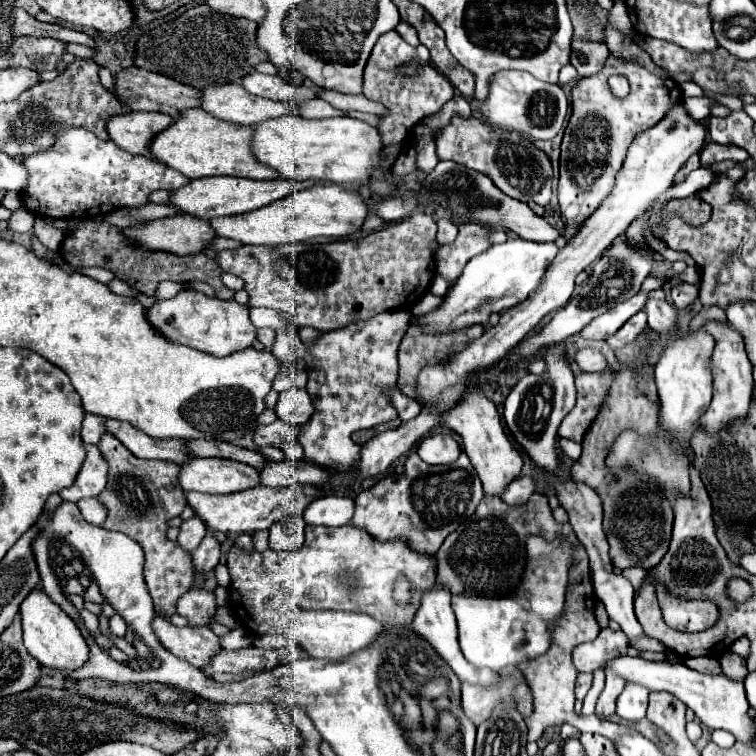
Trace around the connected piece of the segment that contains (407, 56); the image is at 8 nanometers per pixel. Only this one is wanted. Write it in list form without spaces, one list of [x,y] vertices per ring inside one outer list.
[[[388,31],[386,35],[382,35],[382,39],[378,39],[378,43],[374,45],[374,51],[370,53],[370,59],[364,67],[362,95],[366,99],[382,103],[388,109],[386,115],[380,115],[380,123],[376,125],[384,147],[402,145],[406,139],[410,139],[412,129],[426,115],[438,113],[442,109],[442,105],[450,99],[450,95],[454,95],[454,87],[448,83],[448,79],[442,73],[434,71],[432,65],[424,67],[424,71],[414,79],[400,77],[396,73],[398,63],[408,63],[414,57],[416,57],[416,49],[410,47],[406,41],[402,41],[396,31]]]

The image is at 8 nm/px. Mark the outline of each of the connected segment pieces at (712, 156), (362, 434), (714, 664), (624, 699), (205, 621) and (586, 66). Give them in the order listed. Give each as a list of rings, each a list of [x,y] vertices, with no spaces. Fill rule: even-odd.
[[[708,141],[704,145],[704,149],[700,151],[700,161],[702,165],[712,165],[716,161],[724,161],[724,159],[734,159],[734,161],[746,161],[750,155],[740,149],[738,145],[720,145],[714,141]]]
[[[390,423],[378,425],[378,427],[374,427],[374,429],[366,429],[366,431],[356,431],[356,433],[352,435],[352,441],[358,443],[358,445],[362,445],[362,443],[366,443],[368,439],[372,439],[372,437],[376,437],[378,433],[384,433],[384,431],[388,431],[388,429],[390,429]]]
[[[694,657],[694,659],[686,659],[684,665],[698,671],[720,671],[716,657]]]
[[[626,683],[624,691],[618,697],[616,713],[626,721],[640,721],[646,717],[650,691],[638,683]]]
[[[206,589],[186,591],[176,605],[176,611],[190,619],[190,625],[210,625],[210,615],[216,609],[214,593]]]
[[[572,39],[570,63],[576,67],[580,77],[594,75],[604,67],[610,51],[604,43],[594,43],[590,39]]]

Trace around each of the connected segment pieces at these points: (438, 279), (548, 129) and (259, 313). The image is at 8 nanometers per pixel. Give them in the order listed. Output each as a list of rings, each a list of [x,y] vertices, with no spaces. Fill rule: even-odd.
[[[436,273],[436,275],[434,275],[434,279],[432,279],[432,283],[430,283],[430,289],[428,289],[428,291],[430,291],[432,295],[444,297],[444,295],[448,293],[448,289],[450,289],[450,287],[452,287],[452,283],[448,283],[442,275],[438,275],[438,273]]]
[[[498,71],[490,81],[488,97],[480,103],[482,117],[498,129],[518,131],[528,139],[552,139],[560,131],[566,113],[568,113],[568,99],[560,85],[550,85],[544,81],[534,79],[530,73],[524,71]]]
[[[250,309],[250,321],[256,329],[270,327],[274,331],[286,329],[290,323],[280,311],[274,311],[274,309]]]

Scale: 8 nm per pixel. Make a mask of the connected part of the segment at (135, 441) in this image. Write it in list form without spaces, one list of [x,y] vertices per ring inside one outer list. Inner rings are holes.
[[[108,419],[104,423],[104,427],[106,427],[106,433],[114,435],[136,457],[166,459],[166,461],[174,461],[178,465],[182,465],[190,459],[186,453],[184,441],[180,441],[180,439],[154,439],[154,437],[138,431],[136,427],[130,427],[130,423],[122,423],[116,419]]]

